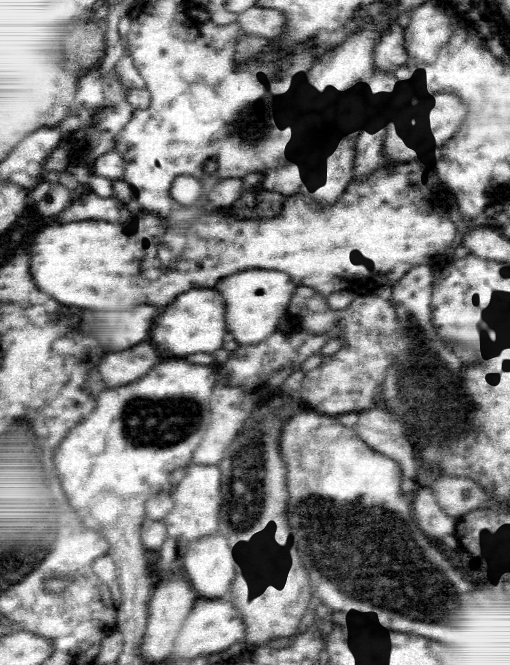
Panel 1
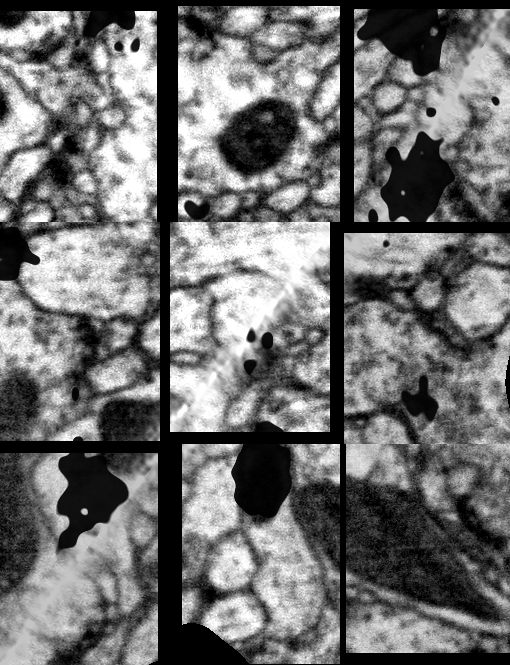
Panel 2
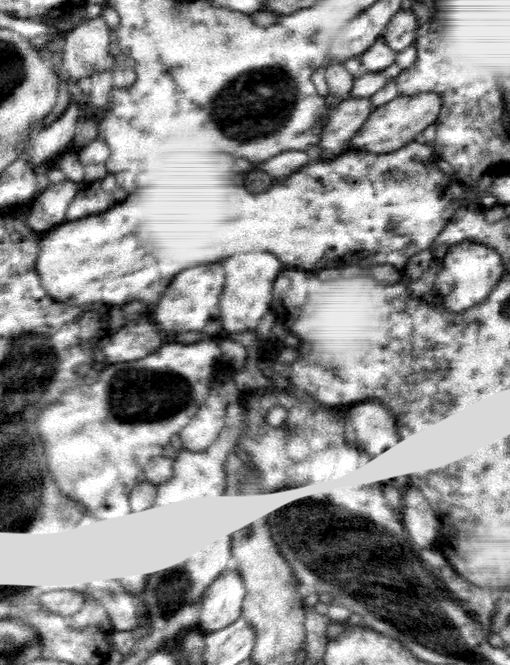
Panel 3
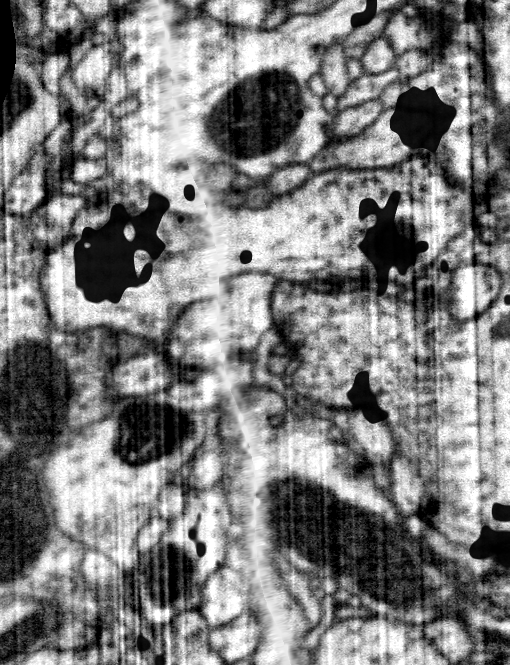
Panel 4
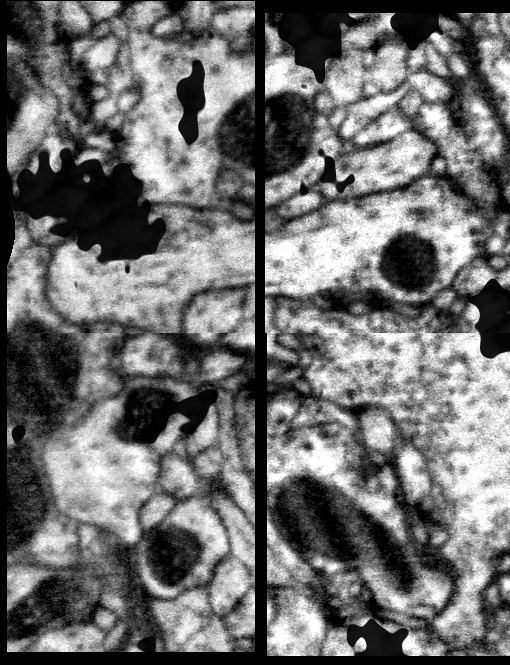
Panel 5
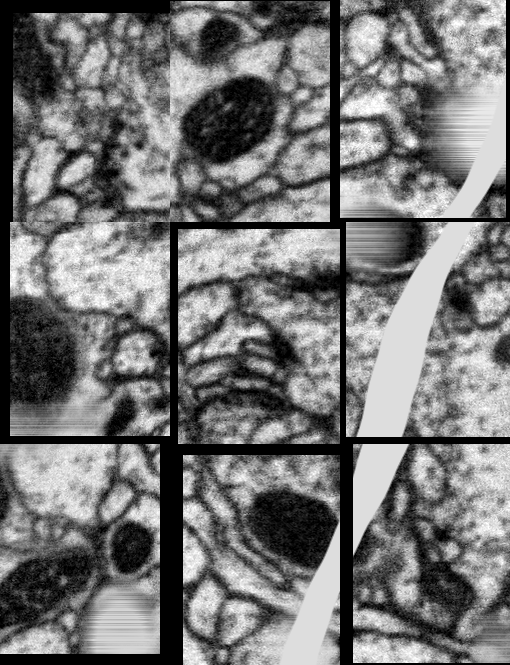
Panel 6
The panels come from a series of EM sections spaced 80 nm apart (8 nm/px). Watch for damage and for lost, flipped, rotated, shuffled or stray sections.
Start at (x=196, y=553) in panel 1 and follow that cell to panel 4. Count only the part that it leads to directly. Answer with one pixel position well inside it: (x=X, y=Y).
(x=224, y=596)

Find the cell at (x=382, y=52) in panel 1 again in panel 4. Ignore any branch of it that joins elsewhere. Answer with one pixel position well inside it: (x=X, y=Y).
(x=404, y=33)

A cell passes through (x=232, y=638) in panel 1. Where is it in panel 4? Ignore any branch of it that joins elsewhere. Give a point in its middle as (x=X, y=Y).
(x=235, y=642)

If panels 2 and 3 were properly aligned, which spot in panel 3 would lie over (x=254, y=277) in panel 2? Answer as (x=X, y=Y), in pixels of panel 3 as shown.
(x=263, y=253)

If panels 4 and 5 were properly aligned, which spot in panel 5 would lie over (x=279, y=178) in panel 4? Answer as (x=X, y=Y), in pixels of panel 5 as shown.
(x=291, y=200)

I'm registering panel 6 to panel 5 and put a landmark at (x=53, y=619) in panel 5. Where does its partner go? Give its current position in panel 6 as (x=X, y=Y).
(x=19, y=614)

